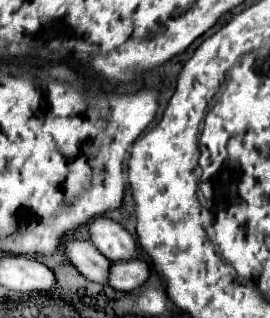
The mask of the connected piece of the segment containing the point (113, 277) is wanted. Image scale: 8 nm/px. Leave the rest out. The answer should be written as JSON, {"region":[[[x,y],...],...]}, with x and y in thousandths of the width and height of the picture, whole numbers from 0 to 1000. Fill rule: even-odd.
{"region":[[[470,818],[470,824],[419,824],[411,862],[404,862],[404,893],[426,912],[448,918],[485,918],[515,906],[522,893],[544,887],[559,849],[537,818]]]}

